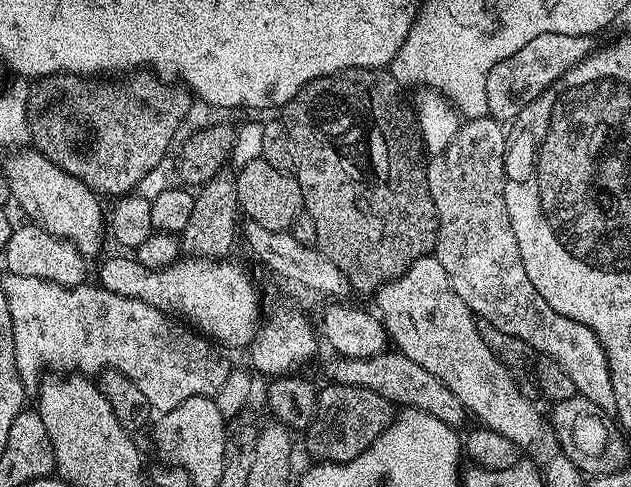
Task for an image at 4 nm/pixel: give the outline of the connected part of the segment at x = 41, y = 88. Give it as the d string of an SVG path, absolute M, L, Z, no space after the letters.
M142 69L137 73L131 74L129 77L122 77L119 83L110 83L114 81L95 81L90 77L81 75L50 75L47 79L37 80L29 88L27 97L27 121L30 130L29 142L37 149L38 152L48 161L55 163L61 171L68 173L72 177L79 179L84 186L89 187L91 191L99 196L118 195L114 197L125 197L137 188L138 184L147 173L163 162L167 158L166 150L170 147L170 142L175 142L177 127L180 125L186 110L189 109L192 102L191 96L185 90L177 91L174 85L163 81L159 76L151 73L149 70Z

